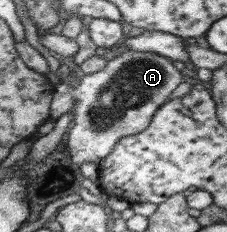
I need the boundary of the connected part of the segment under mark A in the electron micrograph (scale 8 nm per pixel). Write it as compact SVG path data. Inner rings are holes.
M125 48L123 54L111 59L101 72L86 74L77 87L57 84L51 116L58 119L72 112L75 120L67 135L72 160L79 165L87 162L99 164L111 155L124 136L146 131L155 113L183 82L183 74L173 59L155 52Z

